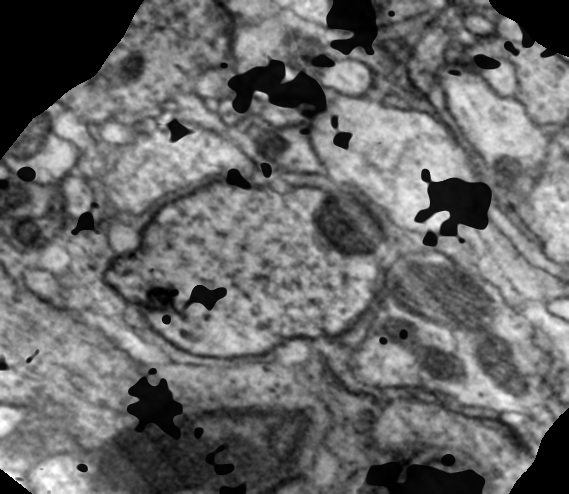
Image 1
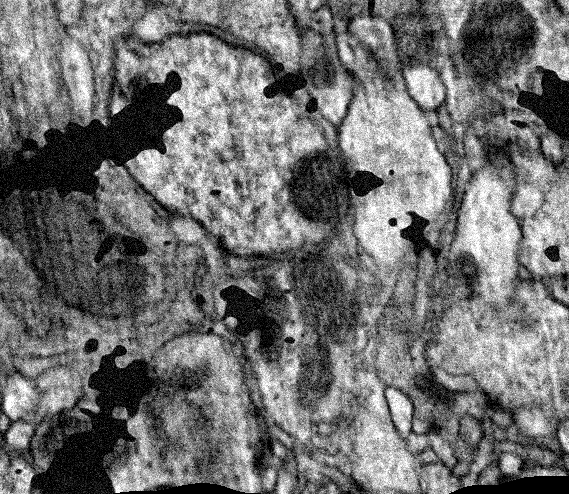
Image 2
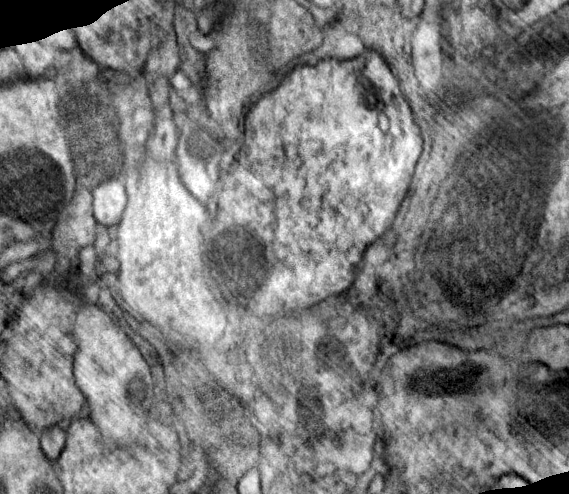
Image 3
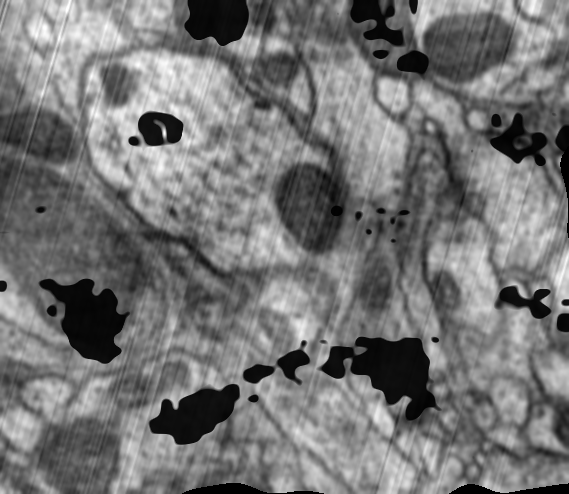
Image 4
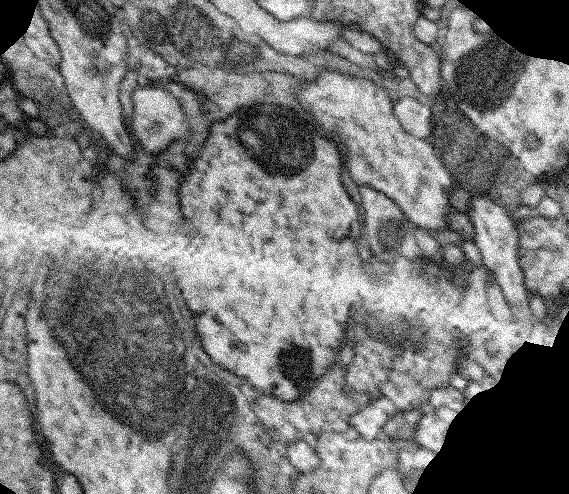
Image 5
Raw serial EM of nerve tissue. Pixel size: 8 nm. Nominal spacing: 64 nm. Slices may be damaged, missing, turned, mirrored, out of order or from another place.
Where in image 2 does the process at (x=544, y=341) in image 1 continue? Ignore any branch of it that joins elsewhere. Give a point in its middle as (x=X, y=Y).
(x=350, y=403)

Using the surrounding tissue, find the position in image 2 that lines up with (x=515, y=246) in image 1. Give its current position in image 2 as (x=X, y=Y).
(x=411, y=323)

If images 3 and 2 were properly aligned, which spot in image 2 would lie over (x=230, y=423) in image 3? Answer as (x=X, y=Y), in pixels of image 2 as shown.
(x=394, y=339)

